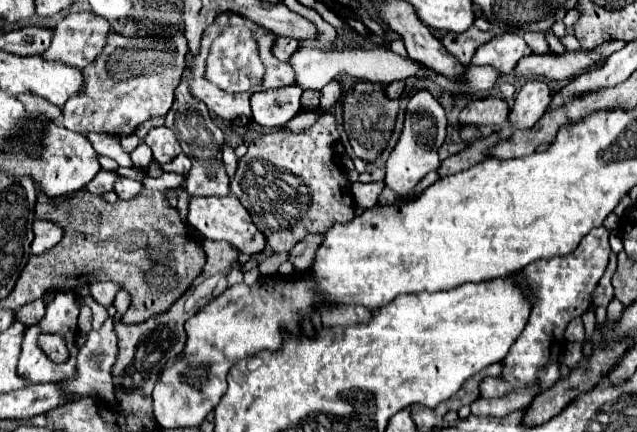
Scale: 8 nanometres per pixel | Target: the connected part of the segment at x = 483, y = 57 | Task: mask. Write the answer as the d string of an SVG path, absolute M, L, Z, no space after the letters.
M505 33L487 45L481 45L473 55L473 65L495 65L497 69L503 69L503 73L511 73L519 59L529 53L531 49L521 37Z

